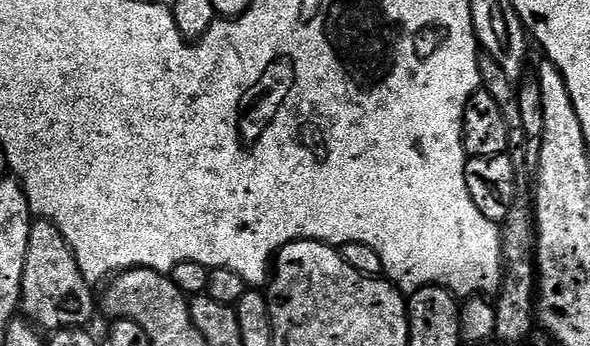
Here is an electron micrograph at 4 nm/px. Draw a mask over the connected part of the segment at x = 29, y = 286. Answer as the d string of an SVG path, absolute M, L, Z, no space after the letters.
M33 219L26 242L26 266L22 270L20 302L23 315L40 330L79 328L89 323L87 320L95 314L96 308L98 312L98 300L97 297L96 300L92 297L92 292L94 292L93 285L89 284L82 274L72 247L66 242L66 238L62 238L62 230L58 230L58 226L54 226L49 220Z

